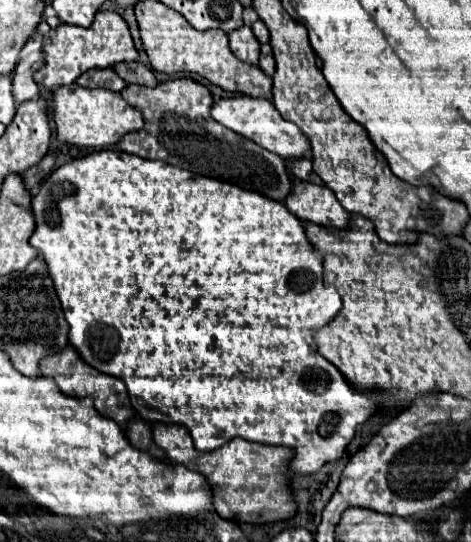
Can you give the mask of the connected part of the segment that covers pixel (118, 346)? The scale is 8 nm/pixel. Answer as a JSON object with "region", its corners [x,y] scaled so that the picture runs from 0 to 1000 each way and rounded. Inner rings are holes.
{"region":[[[231,273],[197,280],[168,295],[151,295],[146,303],[121,310],[87,339],[83,358],[70,365],[70,387],[79,402],[79,424],[62,446],[83,461],[104,491],[104,506],[113,513],[138,587],[151,601],[146,631],[163,642],[163,649],[189,675],[219,690],[248,690],[257,701],[265,701],[278,749],[304,775],[393,786],[423,834],[448,834],[490,808],[605,823],[626,838],[618,852],[618,875],[665,875],[686,856],[720,849],[737,819],[749,812],[758,786],[766,786],[796,764],[796,738],[809,727],[758,723],[732,705],[720,683],[715,697],[699,697],[699,683],[673,675],[699,668],[673,653],[665,616],[720,579],[724,546],[711,528],[694,524],[690,531],[682,469],[660,454],[639,406],[618,395],[605,376],[575,369],[550,354],[516,351],[456,328],[406,321],[342,295],[308,295],[299,288]]]}

